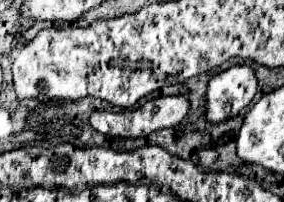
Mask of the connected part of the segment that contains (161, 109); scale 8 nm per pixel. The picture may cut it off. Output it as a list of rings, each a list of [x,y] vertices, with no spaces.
[[[156,97],[134,111],[94,111],[90,123],[104,135],[146,137],[152,131],[180,125],[188,111],[186,97]]]

